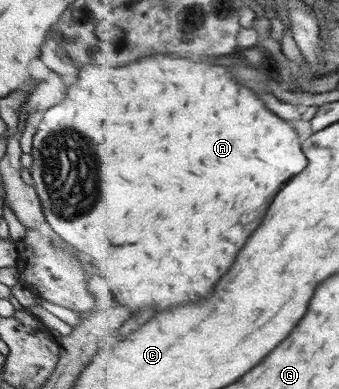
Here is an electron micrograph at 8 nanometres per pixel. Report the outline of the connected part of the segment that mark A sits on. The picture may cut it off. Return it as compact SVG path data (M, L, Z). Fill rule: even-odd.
M147 56L135 64L127 64L119 68L83 65L79 70L78 78L81 80L67 87L63 102L44 111L43 119L39 122L37 132L33 136L31 152L33 166L30 173L40 198L44 218L65 244L78 250L90 262L105 292L107 308L115 314L115 317L129 315L133 308L145 308L145 306L153 306L157 310L169 310L175 304L197 302L209 296L215 290L219 278L223 278L231 270L241 248L245 248L247 240L251 238L251 232L255 232L263 224L265 220L263 216L267 216L277 194L309 166L309 158L303 152L301 134L291 122L283 120L279 114L267 108L267 104L251 88L241 86L235 74L225 66L195 62L195 60L177 58L177 56L163 56L163 58ZM101 276L115 278L117 296L113 296L115 292L109 292L109 288L105 288L107 284L101 282Z

